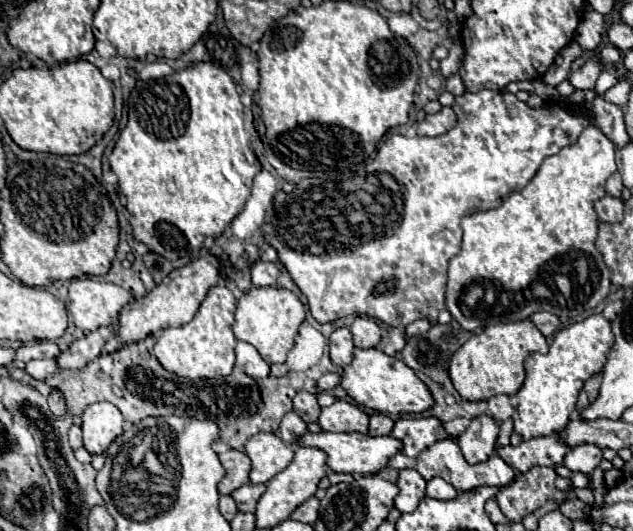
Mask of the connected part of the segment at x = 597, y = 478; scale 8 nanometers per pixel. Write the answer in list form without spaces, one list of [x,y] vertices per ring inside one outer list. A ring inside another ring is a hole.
[[[597,467],[590,476],[590,484],[594,495],[594,503],[592,506],[604,505],[604,495],[606,492],[606,486],[604,482],[604,473]]]

